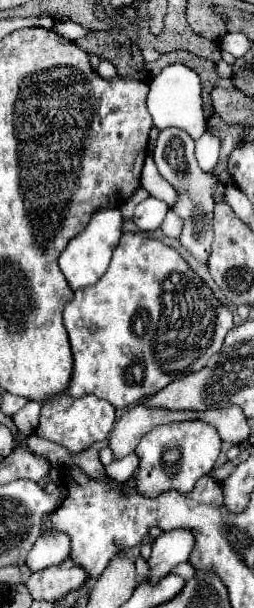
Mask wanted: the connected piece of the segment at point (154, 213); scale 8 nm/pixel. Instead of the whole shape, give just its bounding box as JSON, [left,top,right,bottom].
[133,197,167,233]

